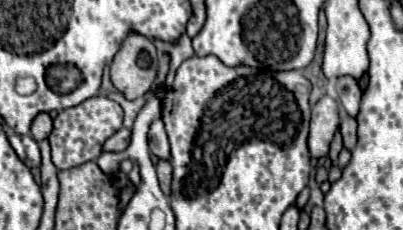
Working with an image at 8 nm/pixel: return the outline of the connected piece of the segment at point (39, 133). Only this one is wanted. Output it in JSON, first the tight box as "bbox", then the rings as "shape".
{"bbox":[32,114,52,142],"shape":[[[40,114],[40,116],[36,116],[34,118],[34,122],[32,122],[32,138],[36,140],[36,142],[42,142],[42,140],[46,140],[48,136],[50,136],[50,132],[52,132],[52,118],[48,116],[48,114]]]}

